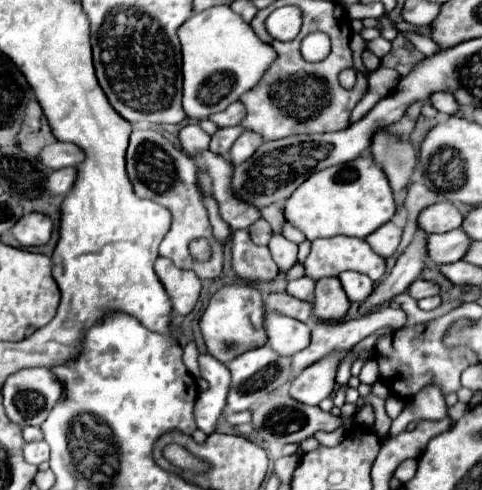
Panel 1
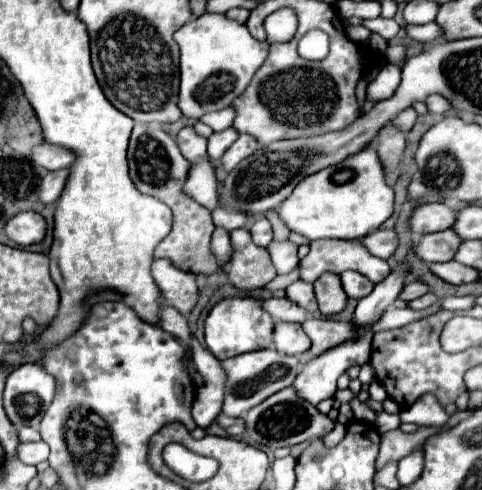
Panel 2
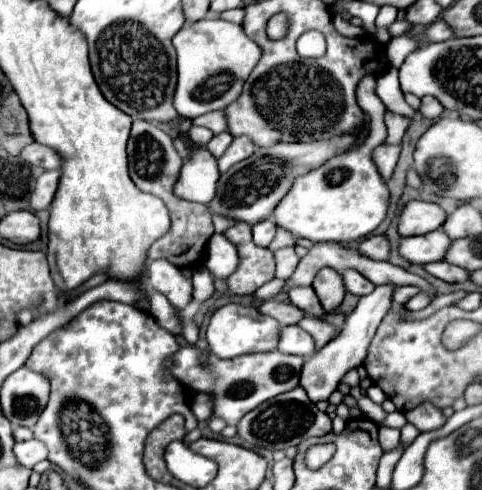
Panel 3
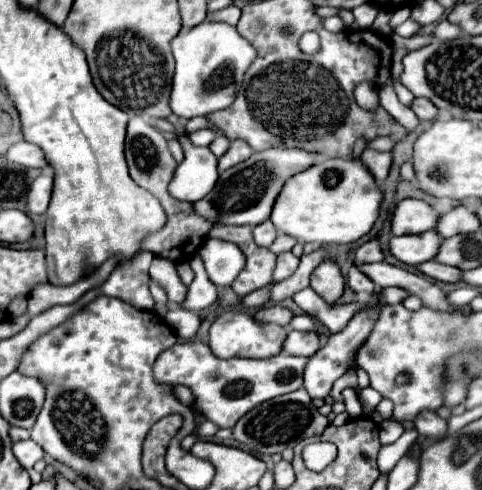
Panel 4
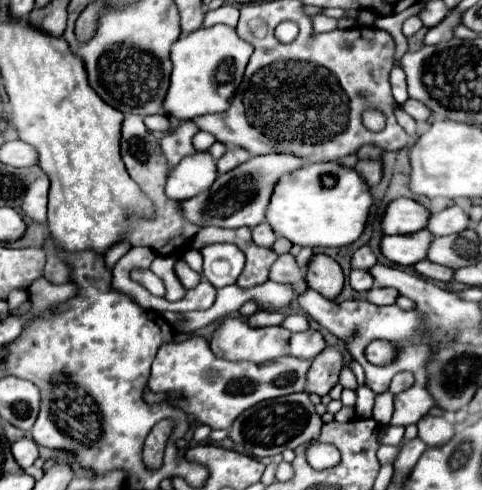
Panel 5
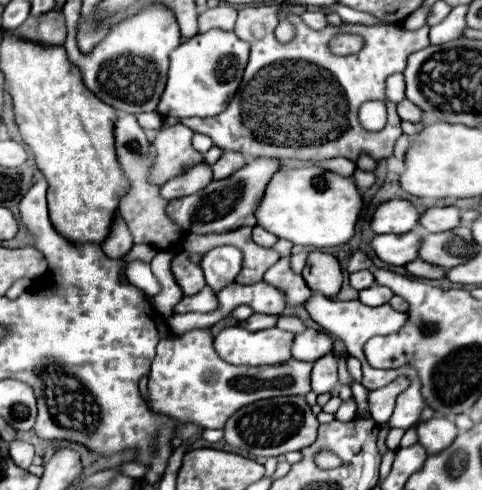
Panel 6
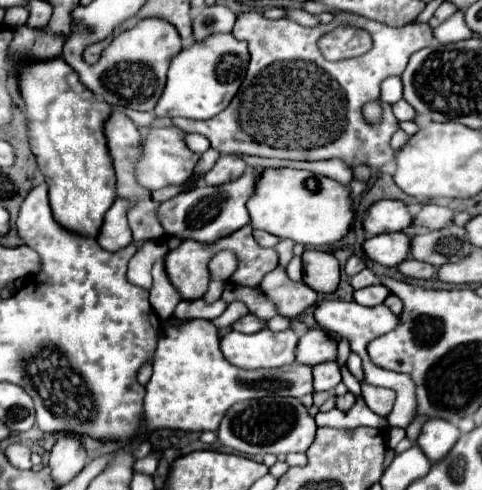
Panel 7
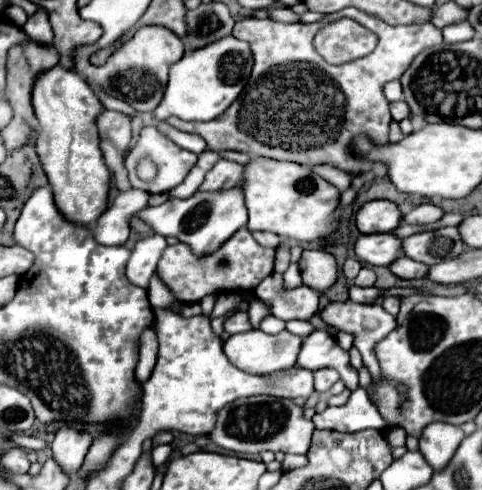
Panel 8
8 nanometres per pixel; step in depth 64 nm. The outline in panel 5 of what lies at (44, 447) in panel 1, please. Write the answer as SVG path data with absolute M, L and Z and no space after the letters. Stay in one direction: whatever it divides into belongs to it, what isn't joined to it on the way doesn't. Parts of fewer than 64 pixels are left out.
M22 438L18 442L12 444L12 454L16 458L16 462L22 466L22 468L28 468L36 462L36 458L40 456L38 454L38 444L30 438Z

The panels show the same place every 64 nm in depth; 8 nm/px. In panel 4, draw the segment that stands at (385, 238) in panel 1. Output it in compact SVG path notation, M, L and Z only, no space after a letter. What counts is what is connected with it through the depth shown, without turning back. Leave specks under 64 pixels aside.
M368 240L356 250L354 262L356 262L356 266L360 266L360 264L368 264L368 262L382 262L382 260L384 260L384 254L382 254L382 248L380 248L380 242Z

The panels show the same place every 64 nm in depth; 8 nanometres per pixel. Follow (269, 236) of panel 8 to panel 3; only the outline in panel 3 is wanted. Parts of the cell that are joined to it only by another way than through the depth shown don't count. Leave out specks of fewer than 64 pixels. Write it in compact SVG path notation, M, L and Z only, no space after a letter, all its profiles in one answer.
M260 220L252 226L254 244L258 244L258 246L268 246L272 242L274 234L276 234L276 226L272 220Z

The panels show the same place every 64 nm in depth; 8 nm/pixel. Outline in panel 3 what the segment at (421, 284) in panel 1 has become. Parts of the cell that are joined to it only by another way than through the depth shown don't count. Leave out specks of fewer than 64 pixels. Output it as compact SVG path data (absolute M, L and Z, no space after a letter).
M398 286L394 292L394 302L396 304L406 304L412 296L416 296L420 292L418 286Z

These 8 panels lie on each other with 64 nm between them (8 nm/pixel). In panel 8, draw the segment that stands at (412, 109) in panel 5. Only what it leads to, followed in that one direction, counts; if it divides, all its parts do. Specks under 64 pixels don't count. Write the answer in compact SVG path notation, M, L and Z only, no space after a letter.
M400 100L400 102L392 102L392 104L390 104L390 112L392 112L392 118L394 118L396 122L400 122L400 120L404 120L404 118L410 116L410 108L408 108L408 104L404 104L402 100Z

